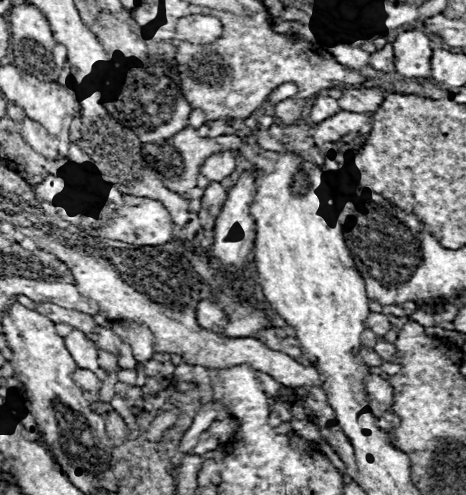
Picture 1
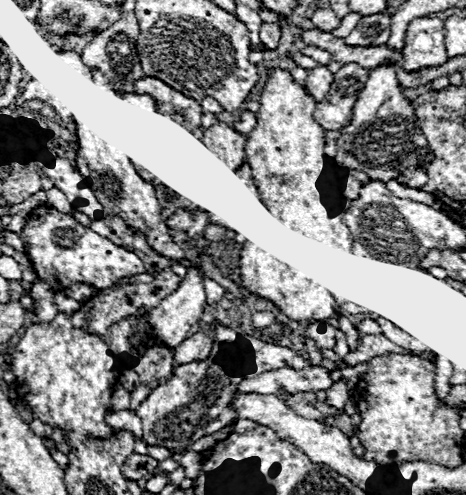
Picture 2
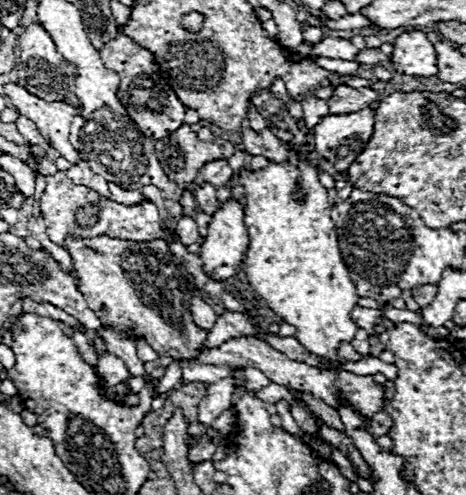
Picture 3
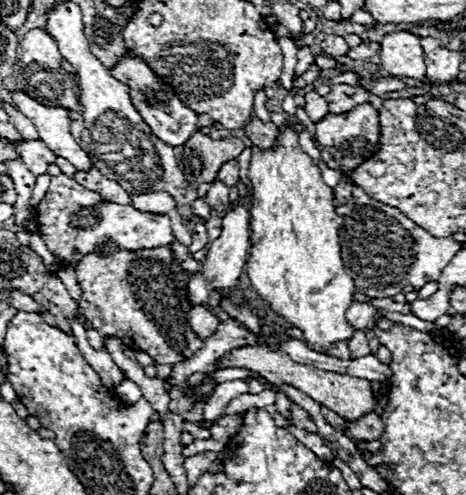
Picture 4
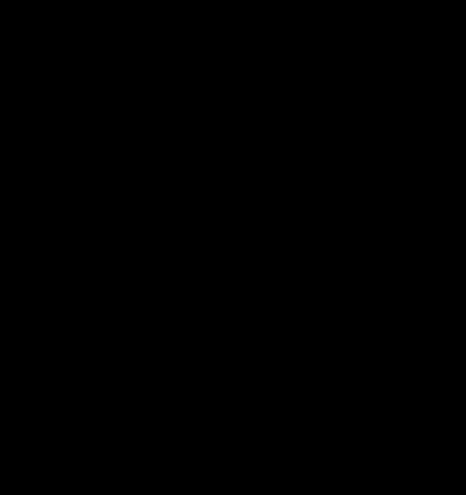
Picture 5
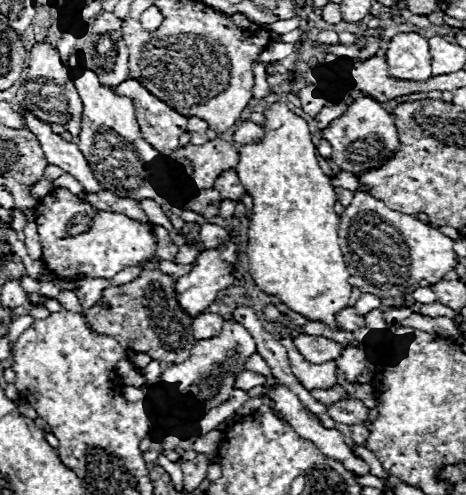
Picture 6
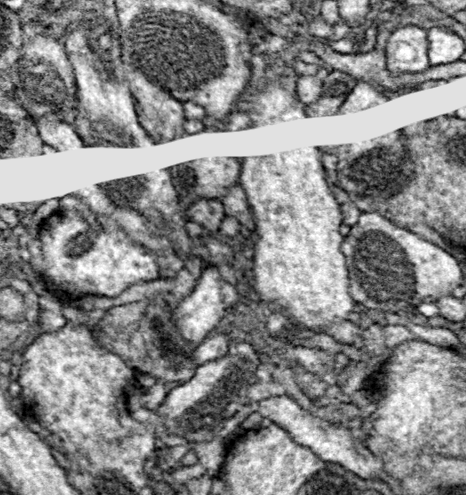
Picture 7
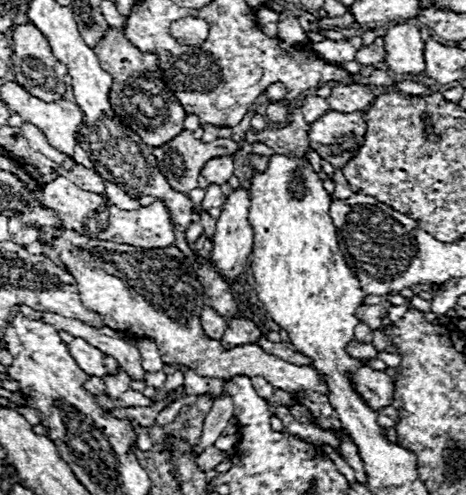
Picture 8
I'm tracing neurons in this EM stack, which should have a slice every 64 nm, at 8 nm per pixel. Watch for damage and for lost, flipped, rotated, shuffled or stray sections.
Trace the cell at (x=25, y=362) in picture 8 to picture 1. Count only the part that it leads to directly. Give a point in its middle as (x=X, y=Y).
(x=79, y=440)

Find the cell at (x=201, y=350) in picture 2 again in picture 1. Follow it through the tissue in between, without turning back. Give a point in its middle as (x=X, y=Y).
(x=210, y=314)

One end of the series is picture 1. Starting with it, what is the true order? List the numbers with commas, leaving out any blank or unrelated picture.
1, 8, 3, 4, 6, 7, 2

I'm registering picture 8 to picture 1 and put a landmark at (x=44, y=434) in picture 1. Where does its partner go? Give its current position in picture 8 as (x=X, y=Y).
(x=48, y=429)

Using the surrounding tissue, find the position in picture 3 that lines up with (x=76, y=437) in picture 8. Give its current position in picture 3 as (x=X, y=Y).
(x=72, y=436)

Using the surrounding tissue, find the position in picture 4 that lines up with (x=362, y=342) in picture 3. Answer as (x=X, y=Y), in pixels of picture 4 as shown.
(x=361, y=341)

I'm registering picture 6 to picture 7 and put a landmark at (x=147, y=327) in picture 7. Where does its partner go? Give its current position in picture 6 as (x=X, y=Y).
(x=141, y=306)

